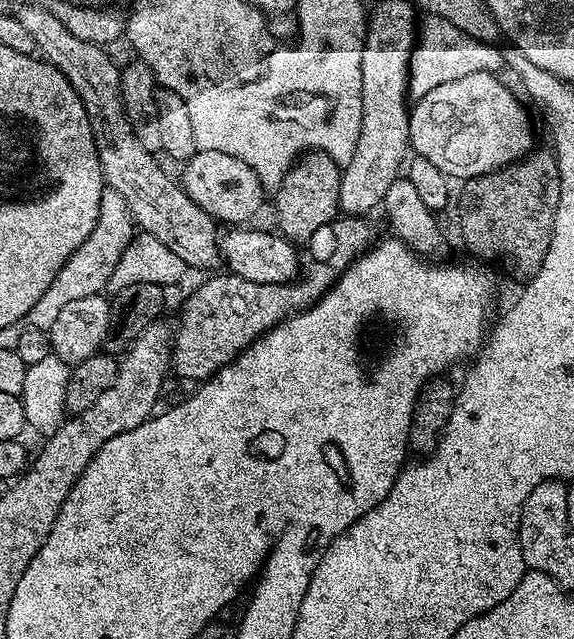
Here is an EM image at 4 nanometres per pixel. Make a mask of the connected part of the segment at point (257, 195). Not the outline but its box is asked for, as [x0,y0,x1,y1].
[180,148,264,224]

